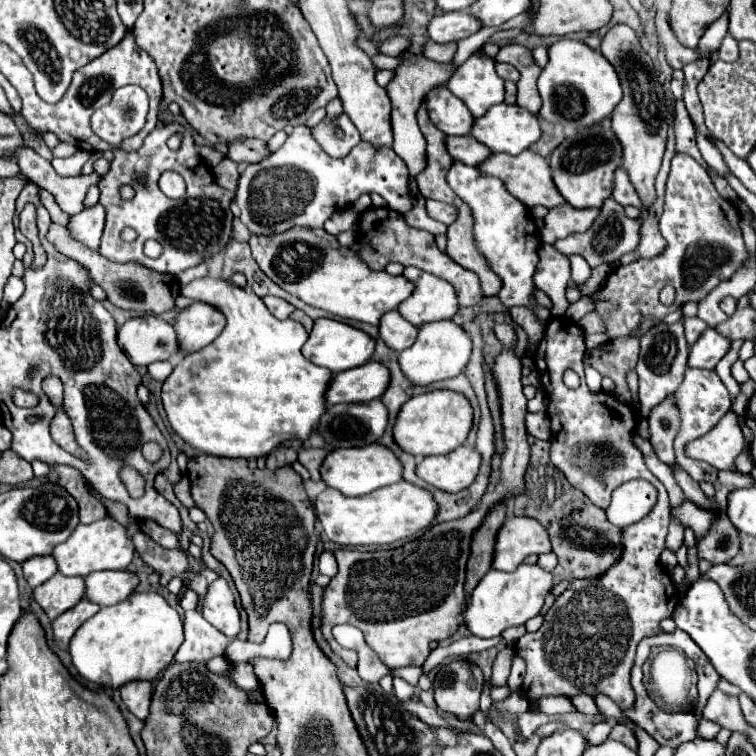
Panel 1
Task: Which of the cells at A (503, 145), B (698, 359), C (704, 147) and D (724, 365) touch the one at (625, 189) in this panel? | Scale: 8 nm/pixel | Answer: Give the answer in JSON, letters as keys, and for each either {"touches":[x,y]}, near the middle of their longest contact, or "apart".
{"A":"apart","B":"apart","C":"apart","D":"apart"}

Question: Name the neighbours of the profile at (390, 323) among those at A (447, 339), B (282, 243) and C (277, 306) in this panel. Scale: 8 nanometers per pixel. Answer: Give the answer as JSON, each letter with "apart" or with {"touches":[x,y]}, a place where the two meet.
{"A":{"touches":[413,341]},"B":{"touches":[384,313]},"C":"apart"}

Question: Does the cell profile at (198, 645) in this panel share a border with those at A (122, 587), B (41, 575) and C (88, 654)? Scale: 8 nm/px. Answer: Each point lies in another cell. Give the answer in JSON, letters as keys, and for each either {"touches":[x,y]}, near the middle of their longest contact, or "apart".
{"A":"apart","B":"apart","C":{"touches":[183,637]}}

